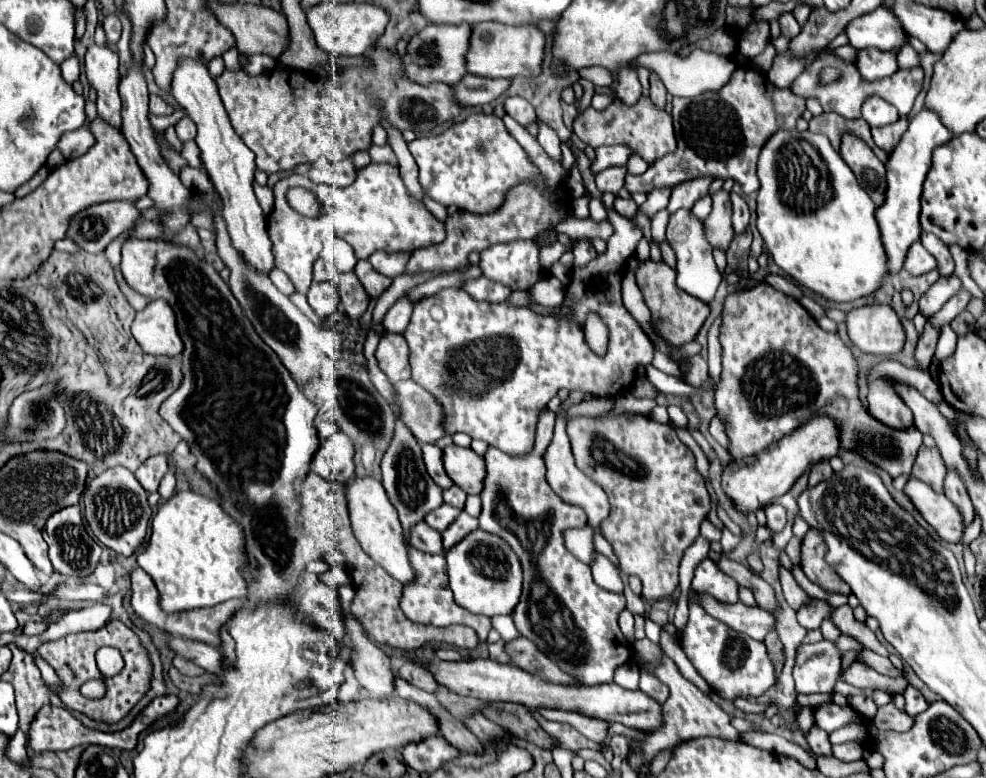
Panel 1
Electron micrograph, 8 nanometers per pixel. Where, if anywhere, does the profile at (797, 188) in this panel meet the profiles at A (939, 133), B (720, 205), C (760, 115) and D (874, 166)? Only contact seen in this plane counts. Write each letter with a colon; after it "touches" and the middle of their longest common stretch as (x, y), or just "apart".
A: touches (881, 239)
B: apart
C: touches (761, 150)
D: touches (857, 179)

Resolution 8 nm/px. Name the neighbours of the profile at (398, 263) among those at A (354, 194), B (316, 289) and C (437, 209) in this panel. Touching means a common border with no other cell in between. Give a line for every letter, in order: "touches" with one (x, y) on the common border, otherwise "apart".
A: touches (388, 251)
B: apart
C: apart

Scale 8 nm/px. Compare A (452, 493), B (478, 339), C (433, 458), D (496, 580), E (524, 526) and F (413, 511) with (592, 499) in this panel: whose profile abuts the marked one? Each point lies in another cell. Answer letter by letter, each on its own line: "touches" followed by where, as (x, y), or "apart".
A: apart
B: touches (581, 389)
C: apart
D: apart
E: touches (549, 483)
F: apart

